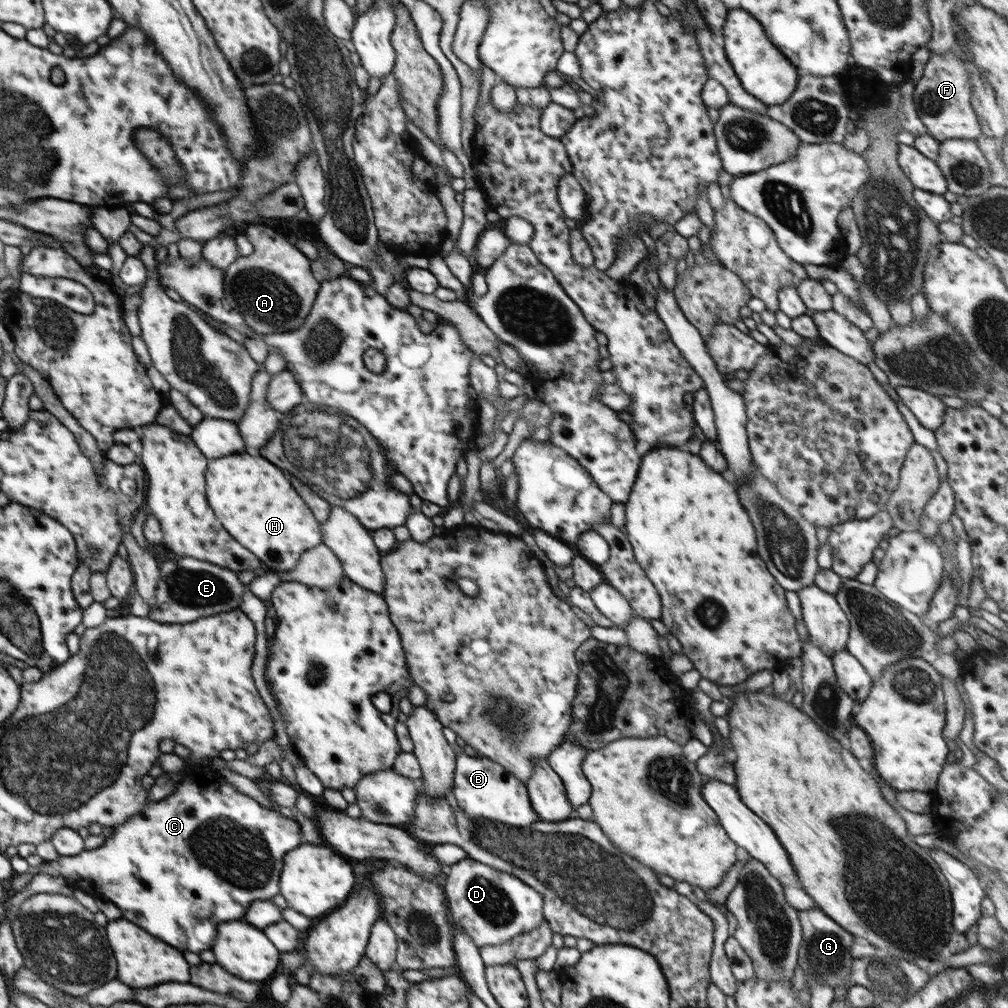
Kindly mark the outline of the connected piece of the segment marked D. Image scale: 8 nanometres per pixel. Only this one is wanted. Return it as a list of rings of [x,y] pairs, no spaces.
[[[466,858],[447,868],[442,888],[450,903],[453,922],[478,947],[511,942],[515,936],[535,929],[545,920],[542,896],[512,874]]]

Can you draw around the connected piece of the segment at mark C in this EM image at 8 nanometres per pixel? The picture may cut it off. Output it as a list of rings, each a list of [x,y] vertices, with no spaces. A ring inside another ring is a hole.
[[[200,765],[193,766],[191,773],[184,773],[170,795],[159,801],[148,801],[138,814],[113,829],[114,834],[96,850],[44,862],[40,873],[60,875],[68,880],[68,886],[76,882],[76,889],[84,884],[90,888],[92,884],[103,899],[113,902],[122,911],[122,918],[132,920],[166,944],[190,952],[212,948],[216,924],[240,920],[248,904],[276,896],[280,892],[278,880],[284,854],[301,846],[301,828],[293,817],[262,806],[239,792],[215,768]]]

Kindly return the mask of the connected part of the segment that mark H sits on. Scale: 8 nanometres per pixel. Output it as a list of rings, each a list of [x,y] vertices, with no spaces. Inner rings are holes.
[[[245,451],[209,460],[206,486],[212,510],[234,540],[256,554],[268,568],[290,572],[297,567],[304,552],[323,543],[321,526],[313,512],[290,486],[282,470],[266,458]]]

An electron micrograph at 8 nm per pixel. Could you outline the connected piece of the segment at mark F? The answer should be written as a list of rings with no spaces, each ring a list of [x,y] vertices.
[[[952,49],[944,54],[930,53],[922,77],[913,86],[912,98],[918,118],[927,128],[927,134],[939,143],[952,139],[975,141],[982,134],[982,129],[971,103],[972,87],[967,65],[954,56]]]

